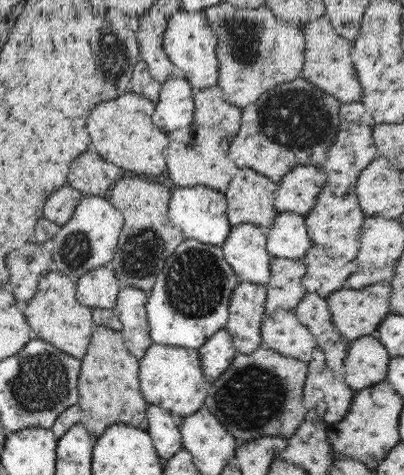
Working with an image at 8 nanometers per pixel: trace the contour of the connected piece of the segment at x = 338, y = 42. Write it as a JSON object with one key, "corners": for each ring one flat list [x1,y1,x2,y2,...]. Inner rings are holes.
{"corners":[[326,17,304,23,302,31,306,40,302,77,321,88,321,90,329,92,331,96,335,96,339,102,361,100,361,84,357,80,353,60,351,60,353,42,341,38,341,35,332,27]]}

